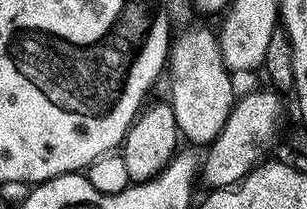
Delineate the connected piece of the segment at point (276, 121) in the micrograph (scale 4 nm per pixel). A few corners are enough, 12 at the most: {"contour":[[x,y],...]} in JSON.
{"contour":[[274,90],[239,95],[200,160],[206,190],[232,188],[282,128]]}

